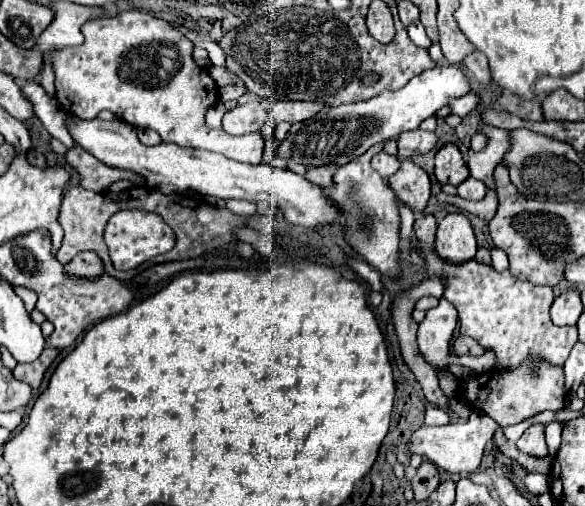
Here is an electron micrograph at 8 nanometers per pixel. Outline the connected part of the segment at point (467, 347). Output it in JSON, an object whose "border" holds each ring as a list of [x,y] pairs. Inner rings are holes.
{"border":[[[457,337],[455,341],[453,341],[453,351],[455,351],[455,355],[473,355],[473,357],[479,357],[479,355],[483,355],[485,353],[485,349],[477,343],[477,341],[473,341],[473,339],[469,339],[469,337]]]}

